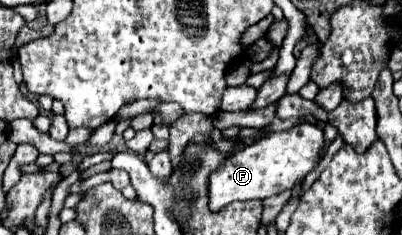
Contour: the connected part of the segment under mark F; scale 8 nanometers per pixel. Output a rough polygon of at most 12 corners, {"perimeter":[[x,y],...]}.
{"perimeter":[[298,124],[210,176],[210,210],[294,190],[322,160],[324,130]]}

